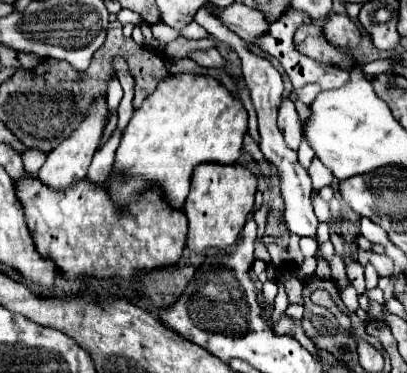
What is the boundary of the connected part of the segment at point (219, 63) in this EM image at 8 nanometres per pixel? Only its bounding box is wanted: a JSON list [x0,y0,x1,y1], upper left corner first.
[191,49,227,71]

